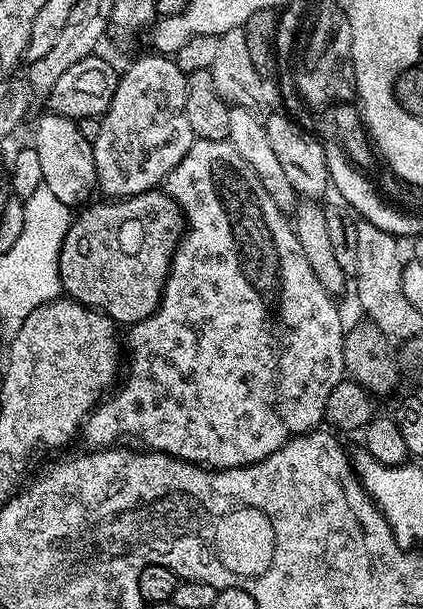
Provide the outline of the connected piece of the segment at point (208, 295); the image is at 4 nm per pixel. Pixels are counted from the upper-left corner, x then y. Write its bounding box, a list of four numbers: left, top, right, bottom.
[83,140,347,470]

